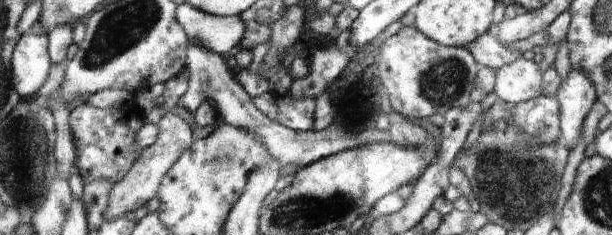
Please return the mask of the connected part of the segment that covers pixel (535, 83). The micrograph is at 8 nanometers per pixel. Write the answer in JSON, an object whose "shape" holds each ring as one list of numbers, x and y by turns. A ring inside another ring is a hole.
{"shape":[[521,55,496,70,493,91,503,102,515,105,542,94,542,80,538,64]]}

